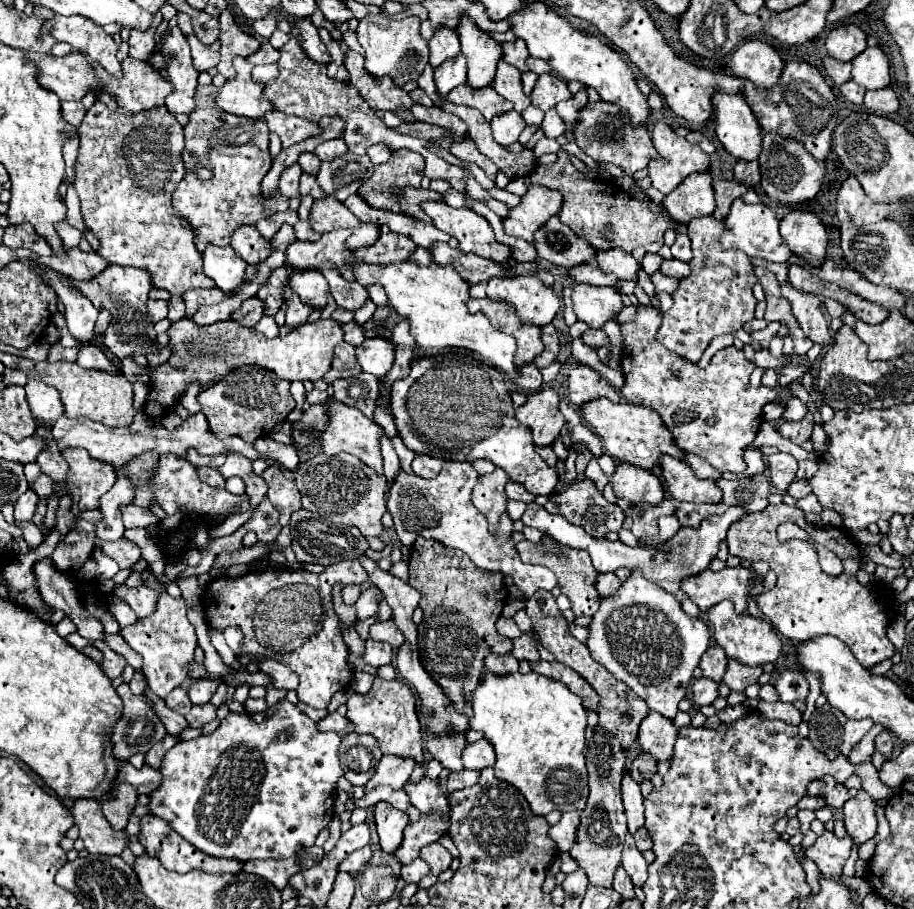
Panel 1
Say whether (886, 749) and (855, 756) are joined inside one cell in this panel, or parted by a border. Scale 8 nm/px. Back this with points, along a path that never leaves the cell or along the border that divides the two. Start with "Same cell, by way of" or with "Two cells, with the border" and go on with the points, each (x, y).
Two cells, with the border (875, 750), (874, 739), (882, 731), (885, 730)

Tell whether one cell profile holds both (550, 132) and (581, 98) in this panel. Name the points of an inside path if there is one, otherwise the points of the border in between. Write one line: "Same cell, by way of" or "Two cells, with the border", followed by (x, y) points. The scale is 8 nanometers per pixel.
Two cells, with the border (556, 108), (556, 111), (558, 111), (558, 115), (560, 115), (562, 121), (564, 121), (564, 125), (566, 125), (567, 130)

